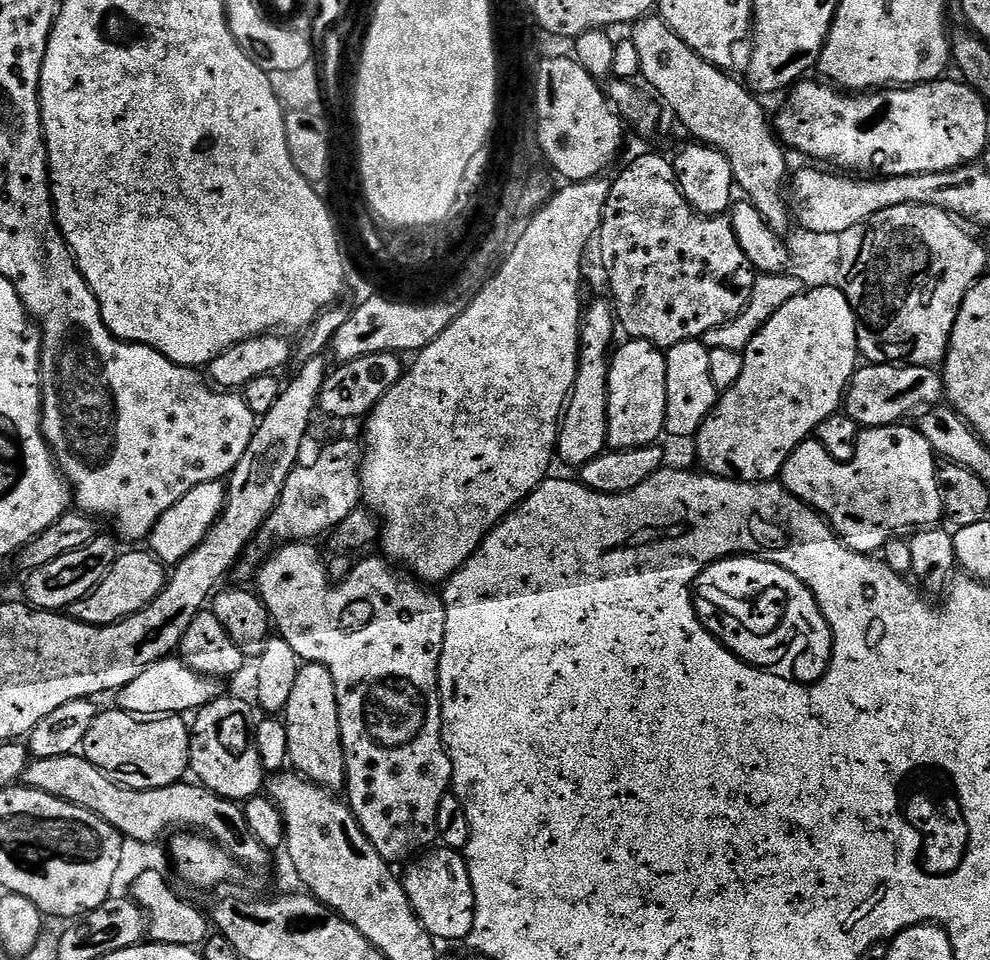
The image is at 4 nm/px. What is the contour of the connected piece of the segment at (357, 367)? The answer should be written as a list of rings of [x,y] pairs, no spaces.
[[[379,352],[366,354],[366,358],[354,358],[354,362],[346,362],[333,367],[324,378],[320,391],[319,411],[325,416],[333,416],[345,422],[367,417],[382,398],[395,384],[403,378],[406,364],[397,353]]]

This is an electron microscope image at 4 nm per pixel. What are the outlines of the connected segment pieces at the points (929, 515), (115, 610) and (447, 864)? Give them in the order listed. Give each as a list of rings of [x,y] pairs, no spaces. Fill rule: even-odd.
[[[907,423],[887,424],[881,428],[865,428],[858,438],[854,458],[845,464],[834,462],[826,450],[815,442],[800,444],[786,458],[779,474],[784,489],[808,505],[813,512],[820,513],[829,528],[843,540],[846,547],[855,552],[876,554],[883,549],[891,536],[911,533],[921,528],[931,528],[941,523],[944,507],[936,477],[938,457],[930,442],[921,434],[919,427],[907,428]]]
[[[151,551],[117,555],[110,574],[102,578],[100,585],[91,594],[72,604],[70,615],[73,620],[80,620],[84,624],[116,624],[119,620],[138,614],[138,610],[150,606],[150,602],[154,602],[154,598],[162,594],[168,578],[165,565],[161,564],[160,559],[153,556]]]
[[[436,846],[413,859],[408,866],[402,872],[402,883],[410,898],[410,906],[424,929],[440,942],[467,941],[474,926],[474,886],[470,882],[467,860],[457,849]]]

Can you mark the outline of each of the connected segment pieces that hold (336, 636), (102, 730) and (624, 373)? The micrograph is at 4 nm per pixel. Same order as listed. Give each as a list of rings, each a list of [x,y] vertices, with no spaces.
[[[293,542],[277,547],[271,553],[273,556],[268,561],[265,559],[259,565],[259,567],[261,566],[260,573],[256,576],[254,588],[260,601],[266,606],[268,615],[272,617],[275,631],[283,640],[290,642],[294,654],[298,654],[301,661],[309,664],[321,664],[326,666],[326,670],[330,670],[330,678],[334,678],[334,690],[338,694],[338,718],[342,730],[342,746],[344,747],[344,761],[348,775],[346,803],[356,815],[356,821],[359,822],[366,838],[372,843],[374,850],[378,850],[378,854],[382,854],[384,860],[397,862],[396,860],[405,859],[404,861],[407,861],[409,858],[431,849],[437,843],[438,802],[442,802],[442,798],[449,795],[452,786],[452,759],[448,757],[448,752],[444,749],[444,736],[440,732],[444,723],[440,713],[440,678],[438,673],[442,658],[442,642],[446,638],[444,602],[437,593],[436,596],[432,593],[435,591],[431,587],[425,586],[411,575],[401,574],[394,570],[393,565],[379,555],[377,555],[378,557],[372,556],[369,560],[356,562],[353,566],[353,572],[348,578],[340,583],[332,583],[328,579],[325,557],[320,557],[320,552],[315,548],[316,546],[312,542]]]
[[[113,710],[101,711],[94,726],[86,730],[82,754],[115,784],[134,790],[150,790],[181,783],[189,775],[191,745],[190,724],[183,715],[141,718]]]
[[[625,339],[625,344],[611,353],[608,366],[608,448],[629,451],[655,445],[665,435],[666,422],[666,362],[665,353],[645,340]]]

